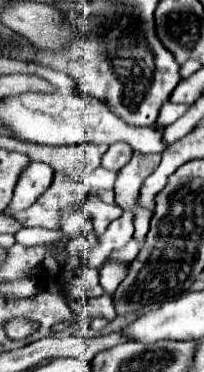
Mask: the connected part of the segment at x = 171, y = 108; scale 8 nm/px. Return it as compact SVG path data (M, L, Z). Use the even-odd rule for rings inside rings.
M166 102L166 104L160 108L160 116L158 116L156 124L158 124L160 128L164 128L164 126L172 124L174 120L178 120L186 110L188 110L188 106L178 106L178 104Z

